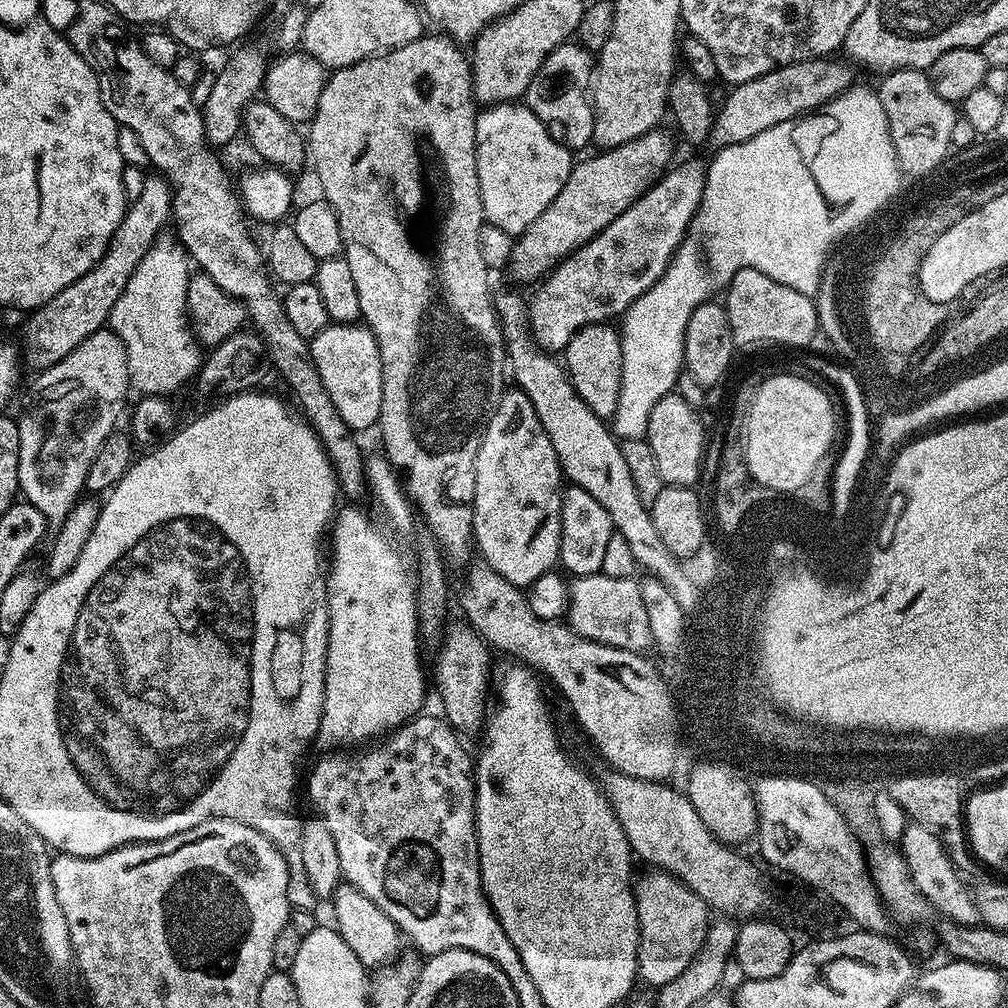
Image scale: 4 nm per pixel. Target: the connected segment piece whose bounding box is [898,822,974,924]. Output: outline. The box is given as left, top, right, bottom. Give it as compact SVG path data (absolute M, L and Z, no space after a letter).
M912 822L905 827L904 835L898 846L904 853L904 861L912 875L914 886L933 909L941 912L944 920L952 920L955 924L971 924L974 920L974 896L964 885L965 877L961 875L942 842L924 824Z

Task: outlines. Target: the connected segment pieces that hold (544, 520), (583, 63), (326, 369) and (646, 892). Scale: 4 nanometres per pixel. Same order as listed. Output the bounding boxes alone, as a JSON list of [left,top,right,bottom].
[[472,386,562,590],[526,42,594,148],[311,323,382,430],[634,870,710,990]]

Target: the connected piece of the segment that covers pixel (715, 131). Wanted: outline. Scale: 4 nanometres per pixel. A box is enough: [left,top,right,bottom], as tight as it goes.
[706,58,854,150]

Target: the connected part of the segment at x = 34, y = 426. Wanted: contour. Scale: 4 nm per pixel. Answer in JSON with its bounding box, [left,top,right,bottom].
[18,330,130,526]

